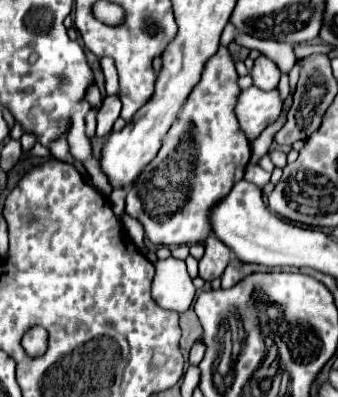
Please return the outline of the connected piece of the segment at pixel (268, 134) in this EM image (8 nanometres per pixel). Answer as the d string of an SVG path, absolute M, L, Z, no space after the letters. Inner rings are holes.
M280 117L280 119L278 119L270 129L264 129L264 131L260 133L260 137L258 137L256 141L253 141L253 145L251 143L251 159L249 165L258 165L258 161L268 153L274 133L276 133L282 125L284 125L284 117Z

